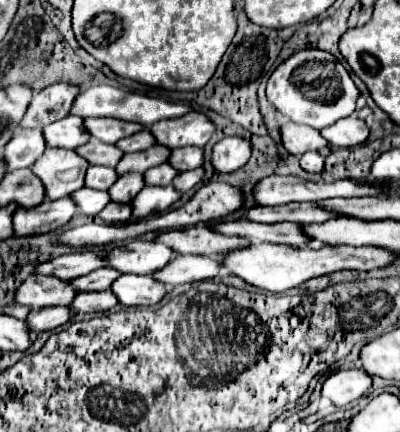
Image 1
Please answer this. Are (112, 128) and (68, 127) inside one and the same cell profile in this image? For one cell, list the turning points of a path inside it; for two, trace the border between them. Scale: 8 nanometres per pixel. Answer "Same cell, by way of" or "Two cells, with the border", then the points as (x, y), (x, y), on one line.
Two cells, with the border (84, 119), (85, 128), (89, 131), (89, 134), (92, 137)

